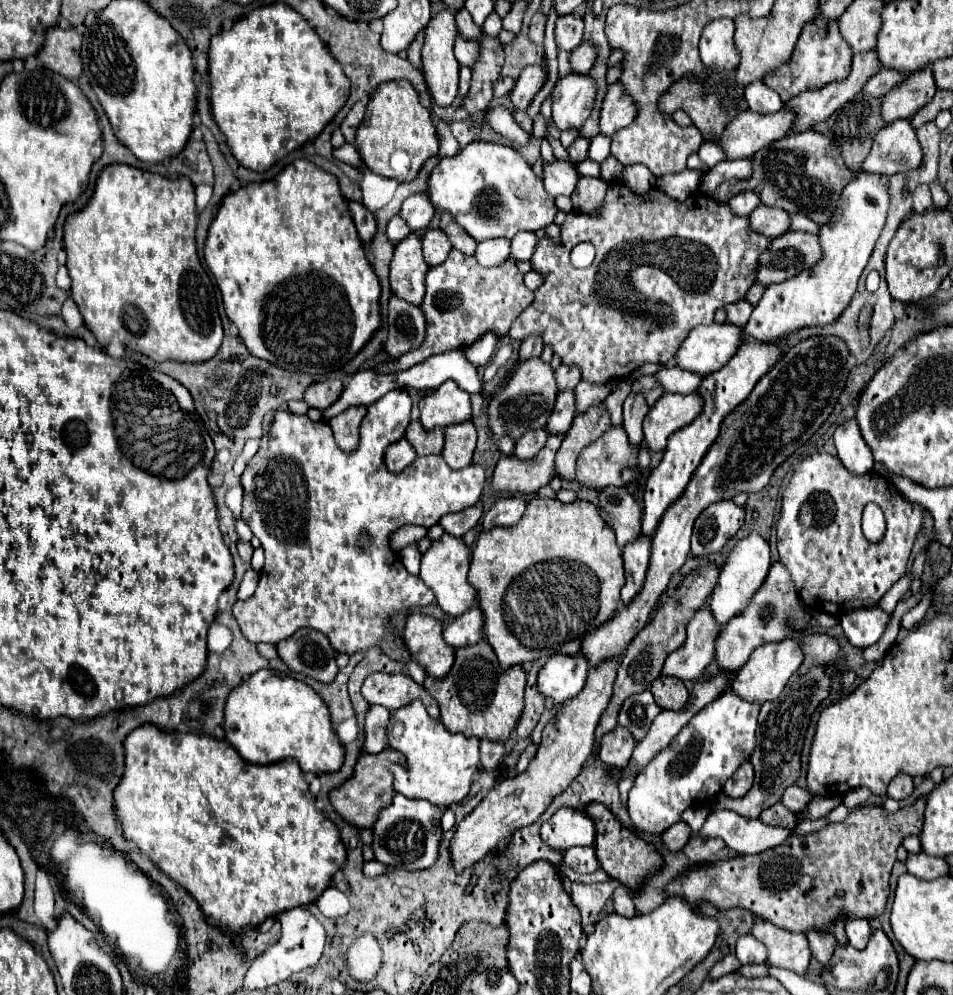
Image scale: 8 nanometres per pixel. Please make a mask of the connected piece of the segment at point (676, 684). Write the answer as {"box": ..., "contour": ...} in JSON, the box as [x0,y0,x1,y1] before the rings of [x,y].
{"box":[649,674,689,710],"contour":[[[661,674],[659,678],[655,678],[649,686],[655,702],[663,708],[663,710],[679,710],[687,704],[689,700],[689,692],[685,688],[685,684],[675,678],[675,676],[667,676]]]}

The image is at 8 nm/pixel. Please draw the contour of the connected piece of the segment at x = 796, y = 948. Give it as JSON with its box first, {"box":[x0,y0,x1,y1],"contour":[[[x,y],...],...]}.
{"box":[751,918,811,974],"contour":[[[757,918],[751,934],[767,946],[771,966],[789,968],[797,974],[807,972],[809,962],[811,962],[811,952],[809,952],[805,934],[783,930],[761,918]]]}

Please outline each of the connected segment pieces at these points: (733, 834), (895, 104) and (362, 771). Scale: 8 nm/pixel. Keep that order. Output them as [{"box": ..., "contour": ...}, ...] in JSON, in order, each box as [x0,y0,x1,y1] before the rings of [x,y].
[{"box":[699,810,791,854],"contour":[[[713,810],[699,834],[721,838],[737,854],[759,854],[787,840],[791,830],[769,826],[761,818],[747,820],[731,810]]]},{"box":[881,68,935,122],"contour":[[[923,68],[909,76],[903,84],[893,88],[883,96],[881,114],[885,122],[899,118],[911,118],[919,108],[923,108],[935,94],[935,80],[929,68]]]},{"box":[331,748,407,828],"contour":[[[387,748],[379,754],[361,754],[355,766],[353,776],[341,784],[339,788],[335,788],[331,792],[331,802],[335,806],[335,810],[353,826],[357,828],[371,828],[377,820],[377,814],[387,808],[387,804],[391,804],[395,790],[393,790],[393,774],[389,772],[389,764],[401,764],[407,766],[407,760],[403,754],[395,752],[393,748]]]}]

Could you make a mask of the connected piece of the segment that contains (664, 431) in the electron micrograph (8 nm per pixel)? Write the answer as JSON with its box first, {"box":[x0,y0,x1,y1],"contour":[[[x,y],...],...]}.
{"box":[643,392,703,450],"contour":[[[699,392],[689,396],[663,394],[643,420],[643,434],[649,444],[649,450],[665,450],[669,436],[675,430],[691,424],[701,410],[703,396],[699,396]]]}

